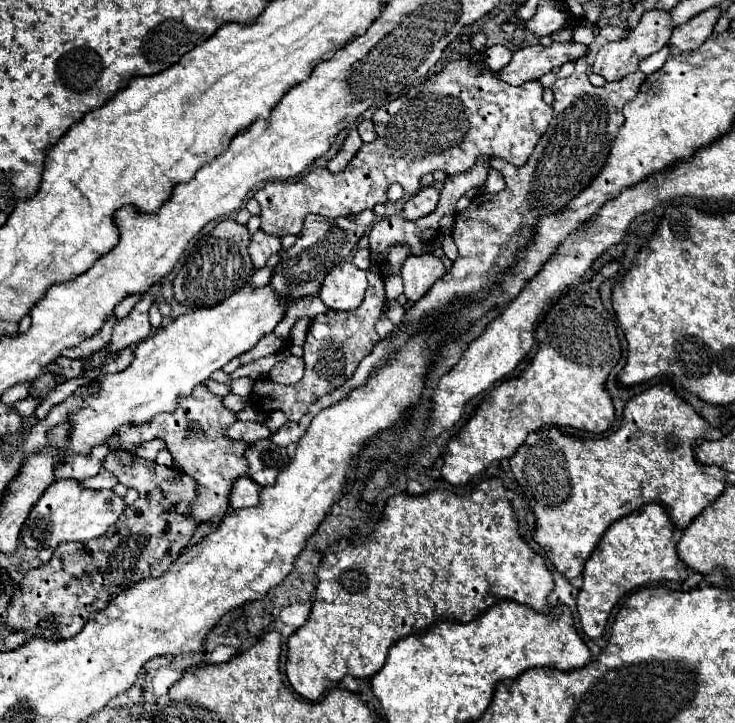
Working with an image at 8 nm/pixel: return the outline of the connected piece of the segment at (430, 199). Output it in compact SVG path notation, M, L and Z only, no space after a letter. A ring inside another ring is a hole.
M427 186L427 188L423 188L423 192L411 196L403 204L403 216L407 220L423 218L423 216L427 216L427 214L431 214L435 210L437 200L439 200L439 190L433 188L433 186Z

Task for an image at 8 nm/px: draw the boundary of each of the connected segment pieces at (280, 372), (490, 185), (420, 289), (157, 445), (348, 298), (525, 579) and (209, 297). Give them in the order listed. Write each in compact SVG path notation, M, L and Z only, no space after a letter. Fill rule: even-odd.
M291 354L291 356L287 356L285 360L277 362L277 364L269 370L269 378L271 378L273 382L277 382L277 384L295 384L295 382L301 380L303 368L305 368L303 358Z
M489 170L489 176L487 176L487 182L485 182L485 190L491 192L491 194L499 194L505 190L505 178L501 172L497 170Z
M407 256L401 268L401 278L405 284L405 296L417 302L429 292L429 288L445 274L445 266L437 256Z
M149 440L149 442L141 444L141 446L135 450L135 454L141 456L141 458L145 458L145 460L155 460L155 456L157 456L157 452L159 452L161 448L165 448L165 442L163 442L163 440Z
M341 262L327 274L319 296L331 310L355 310L361 306L365 290L365 272L351 262Z
M489 478L489 480L483 480L483 482L477 482L473 484L475 490L469 490L469 494L465 496L459 496L459 494L453 494L453 492L447 492L447 490L435 490L435 492L427 492L427 494L421 494L421 496L409 496L409 494L399 494L399 496L393 496L387 500L387 506L383 510L383 520L381 524L377 526L377 530L373 532L373 536L365 542L359 542L359 544L353 544L351 548L355 550L353 554L347 556L347 566L351 568L351 572L345 576L345 540L337 542L331 556L325 556L325 560L321 562L319 570L317 570L317 588L315 588L315 598L313 598L313 608L311 608L311 614L309 614L309 620L297 628L289 640L287 640L287 664L285 664L285 674L289 678L289 684L291 688L301 694L303 698L311 700L311 702L317 702L329 688L329 682L339 682L343 680L345 674L353 676L353 678L369 678L373 676L383 664L385 664L385 658L387 658L387 652L389 648L399 640L399 638L405 638L405 636L411 636L411 634L419 634L419 632L425 632L429 630L429 626L433 628L437 622L441 620L451 620L451 622L471 622L473 618L477 618L479 614L483 614L483 610L491 608L493 604L501 602L501 600L515 600L523 606L529 606L533 608L535 612L549 612L549 604L547 604L547 596L551 594L553 590L553 576L549 572L549 568L545 566L543 558L533 552L525 542L523 538L519 536L517 532L517 518L515 518L515 512L511 510L511 504L505 496L505 488L501 484L499 478Z
M223 220L213 228L213 232L199 238L185 258L179 274L175 276L173 292L177 302L187 310L209 308L217 306L219 302L223 302L223 298L229 298L235 290L243 288L255 274L253 262L249 258L249 238L251 236L247 228L237 224L235 220Z

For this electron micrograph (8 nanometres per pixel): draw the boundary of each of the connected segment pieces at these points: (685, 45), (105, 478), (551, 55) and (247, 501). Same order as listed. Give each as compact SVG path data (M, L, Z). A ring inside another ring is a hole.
M711 8L711 10L705 10L703 14L697 14L683 26L677 26L669 40L671 56L679 56L699 48L713 34L713 26L717 18L719 18L719 10Z
M101 470L101 474L97 474L97 476L93 476L93 478L87 478L87 480L83 480L83 482L79 482L83 488L113 488L115 484L117 484L117 478L111 474L111 472L107 472L107 470Z
M569 40L569 42L553 42L551 46L527 46L513 52L509 66L501 70L501 78L511 86L519 86L527 80L537 80L543 74L551 72L555 66L563 66L565 62L575 62L581 56L587 56L589 46Z
M249 476L239 478L231 490L231 508L239 510L239 508L259 504L259 490L261 490L259 484Z

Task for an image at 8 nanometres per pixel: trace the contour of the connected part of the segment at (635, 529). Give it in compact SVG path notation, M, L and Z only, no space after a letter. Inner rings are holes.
M645 504L629 516L619 518L601 538L599 546L589 556L583 570L583 588L577 596L579 624L589 638L599 638L605 632L613 606L627 592L655 582L685 582L687 566L679 560L675 542L675 526L661 504Z

